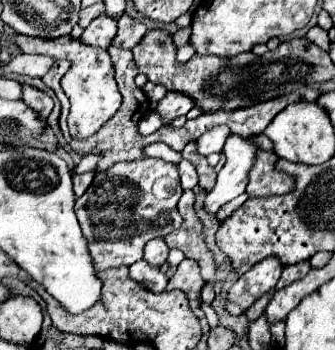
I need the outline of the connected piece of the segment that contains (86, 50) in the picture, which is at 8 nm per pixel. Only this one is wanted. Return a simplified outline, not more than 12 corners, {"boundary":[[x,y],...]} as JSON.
{"boundary":[[16,36],[24,54],[70,60],[70,134],[92,136],[118,110],[108,50]]}

